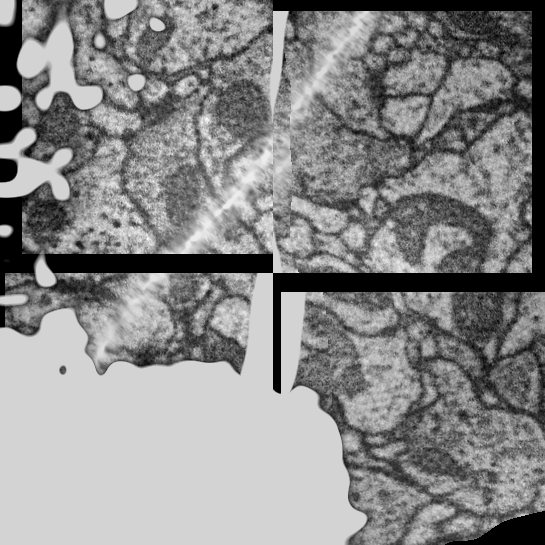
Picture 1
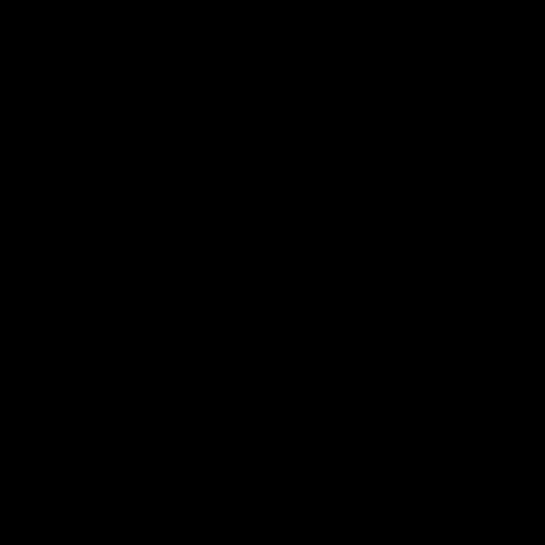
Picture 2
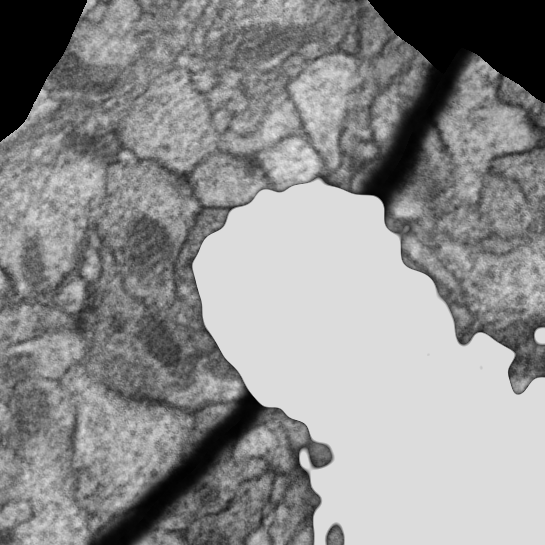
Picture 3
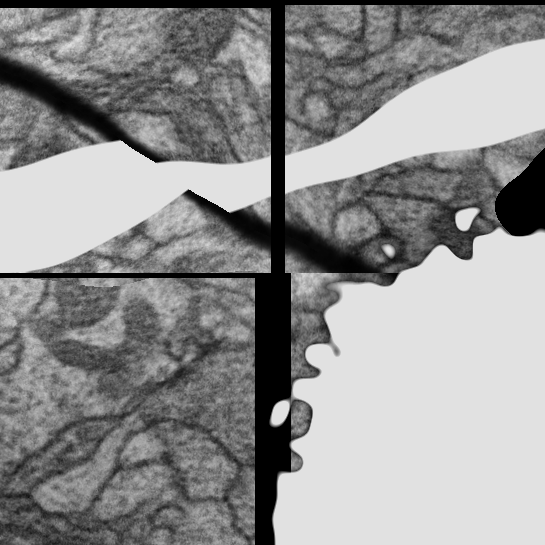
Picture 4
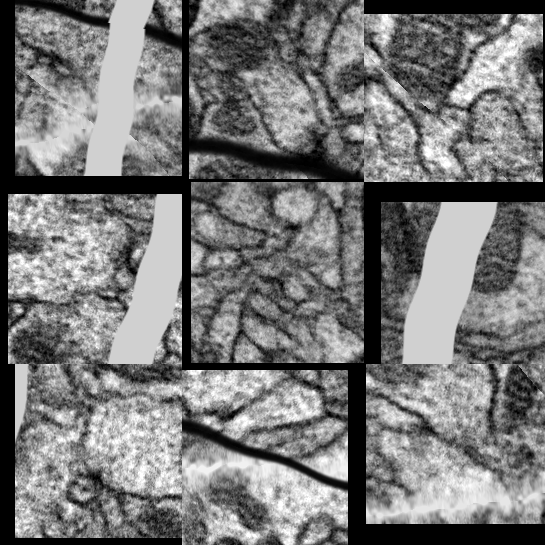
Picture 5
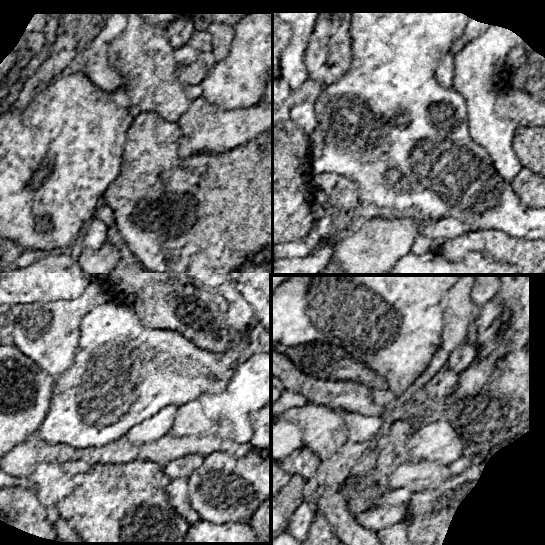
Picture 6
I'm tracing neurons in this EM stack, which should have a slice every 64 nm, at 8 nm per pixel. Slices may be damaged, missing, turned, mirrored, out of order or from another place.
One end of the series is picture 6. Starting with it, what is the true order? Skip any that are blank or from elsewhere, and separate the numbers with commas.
6, 5, 4, 1, 3

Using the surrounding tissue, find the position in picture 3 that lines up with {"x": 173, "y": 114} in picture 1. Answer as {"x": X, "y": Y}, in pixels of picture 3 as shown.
{"x": 103, "y": 302}

